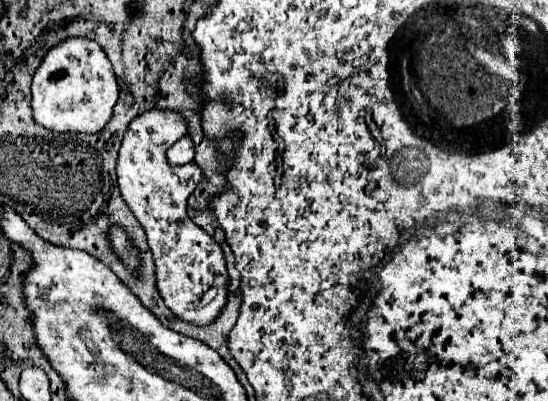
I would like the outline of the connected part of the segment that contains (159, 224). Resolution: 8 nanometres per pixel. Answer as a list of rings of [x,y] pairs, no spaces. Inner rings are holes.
[[[150,110],[140,114],[128,128],[118,154],[116,174],[122,198],[144,226],[156,264],[156,286],[166,306],[176,316],[192,324],[208,324],[218,316],[228,296],[228,272],[220,246],[186,214],[186,202],[204,178],[194,162],[172,166],[166,150],[186,136],[186,122],[180,114]],[[216,278],[226,278],[220,288],[210,292]]]

